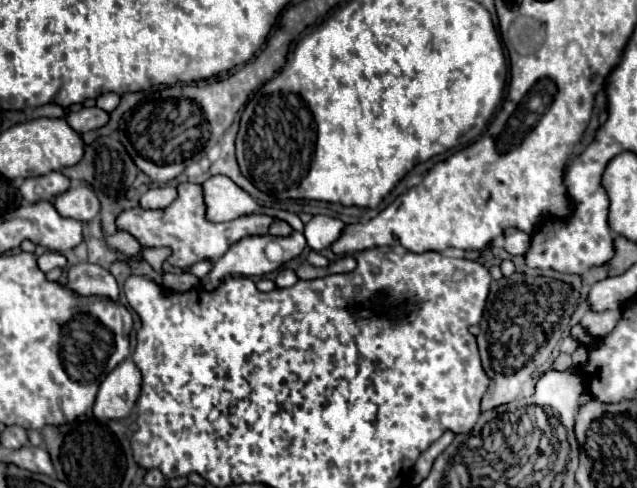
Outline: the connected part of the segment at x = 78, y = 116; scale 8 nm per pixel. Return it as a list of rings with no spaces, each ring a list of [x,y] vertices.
[[[97,106],[93,108],[81,108],[77,112],[71,112],[67,116],[67,122],[73,130],[77,130],[79,134],[83,132],[91,132],[97,128],[103,128],[109,122],[109,114]]]

